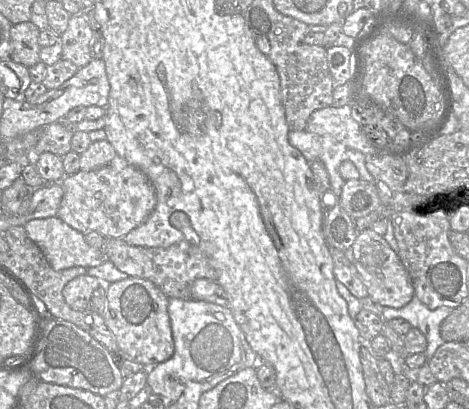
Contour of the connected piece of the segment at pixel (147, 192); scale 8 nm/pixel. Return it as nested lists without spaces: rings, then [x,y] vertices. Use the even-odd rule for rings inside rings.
[[[119,155],[98,169],[65,175],[61,186],[64,194],[57,216],[84,235],[97,232],[107,239],[123,238],[143,224],[157,202],[148,177]]]

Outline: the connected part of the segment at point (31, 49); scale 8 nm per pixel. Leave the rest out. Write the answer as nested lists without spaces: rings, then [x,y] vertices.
[[[31,21],[12,24],[10,30],[11,53],[13,62],[30,68],[39,63],[39,33],[38,27]]]

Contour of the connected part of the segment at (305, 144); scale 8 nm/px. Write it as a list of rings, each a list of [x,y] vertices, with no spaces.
[[[306,130],[288,133],[289,143],[297,148],[310,163],[320,160],[324,163],[330,179],[330,190],[340,197],[345,180],[339,173],[339,167],[344,161],[351,161],[357,168],[360,178],[374,183],[374,178],[366,166],[365,154],[351,149],[332,137],[325,137]]]

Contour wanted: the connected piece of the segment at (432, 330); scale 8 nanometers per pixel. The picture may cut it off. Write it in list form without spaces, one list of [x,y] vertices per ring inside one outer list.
[[[415,295],[406,306],[400,309],[384,307],[382,319],[390,321],[394,318],[402,318],[408,321],[412,327],[419,329],[427,339],[424,354],[429,360],[437,348],[445,343],[440,334],[440,325],[452,311],[453,309],[446,306],[430,310]]]

